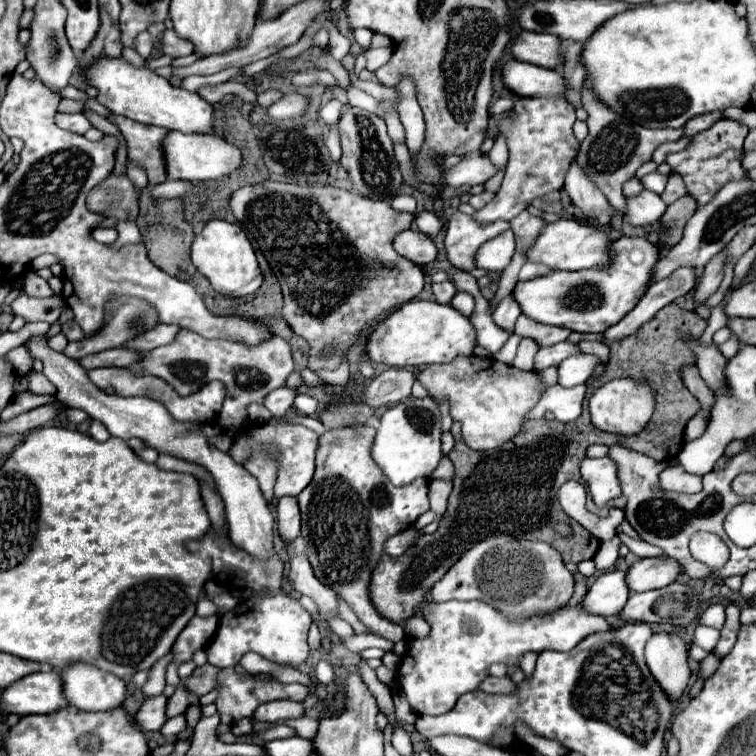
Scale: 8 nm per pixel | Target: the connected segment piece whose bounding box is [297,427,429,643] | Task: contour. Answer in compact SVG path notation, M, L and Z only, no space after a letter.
M343 427L319 437L315 477L297 499L301 509L301 537L305 539L305 551L315 577L347 601L371 633L397 643L405 637L405 631L375 611L367 587L371 585L375 563L385 553L385 541L411 527L419 515L429 511L429 481L417 479L407 487L395 487L379 471L379 465L373 463L373 443L375 429L371 427Z

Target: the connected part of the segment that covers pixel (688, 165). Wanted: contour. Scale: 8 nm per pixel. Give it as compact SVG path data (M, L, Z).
M719 119L709 129L697 133L687 149L673 153L667 157L667 163L675 173L679 173L689 189L689 195L699 203L705 205L711 201L715 191L719 191L725 183L733 179L743 179L747 173L741 167L741 153L743 153L743 139L747 135L747 127L731 121L731 119Z

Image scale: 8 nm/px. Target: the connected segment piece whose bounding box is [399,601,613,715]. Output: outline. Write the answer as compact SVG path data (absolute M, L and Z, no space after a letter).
M447 601L429 605L425 609L425 619L431 625L431 633L425 639L409 641L409 651L399 667L399 685L419 715L441 715L453 709L459 695L479 687L487 677L487 667L491 663L515 667L519 657L527 651L571 651L581 639L613 629L605 617L587 615L581 605L571 609L561 607L519 625L503 619L501 613L483 601Z

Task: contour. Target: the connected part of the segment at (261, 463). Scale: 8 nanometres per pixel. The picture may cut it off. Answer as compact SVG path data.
M254 452L253 457L246 461L244 467L259 481L263 497L271 503L273 501L273 485L275 485L275 479L277 479L277 467L271 465L269 457L271 457L269 453L260 455Z

